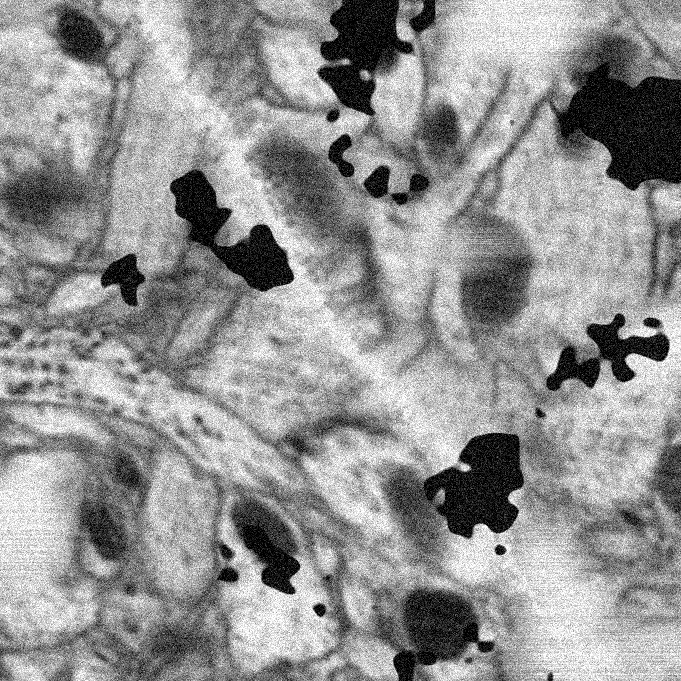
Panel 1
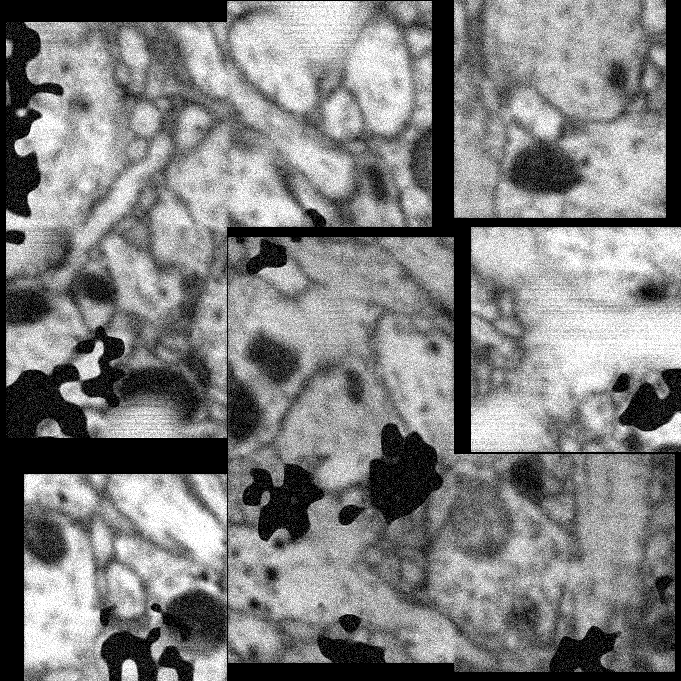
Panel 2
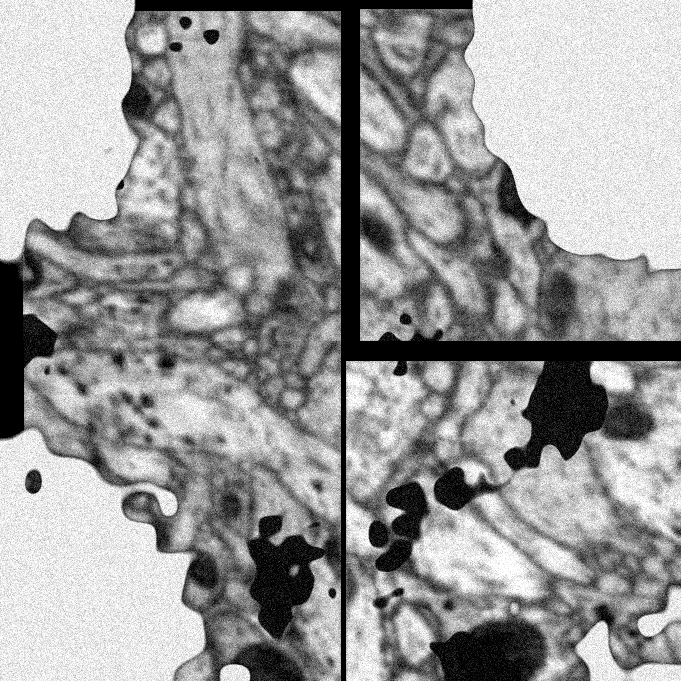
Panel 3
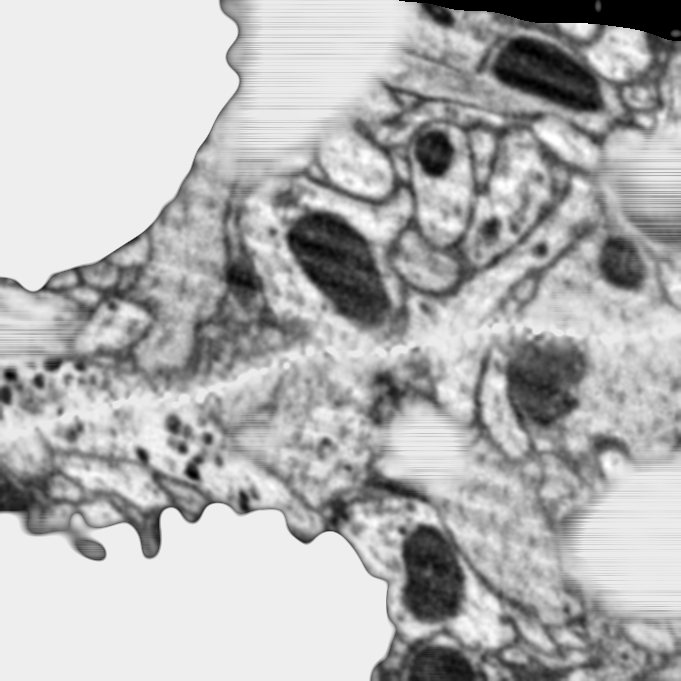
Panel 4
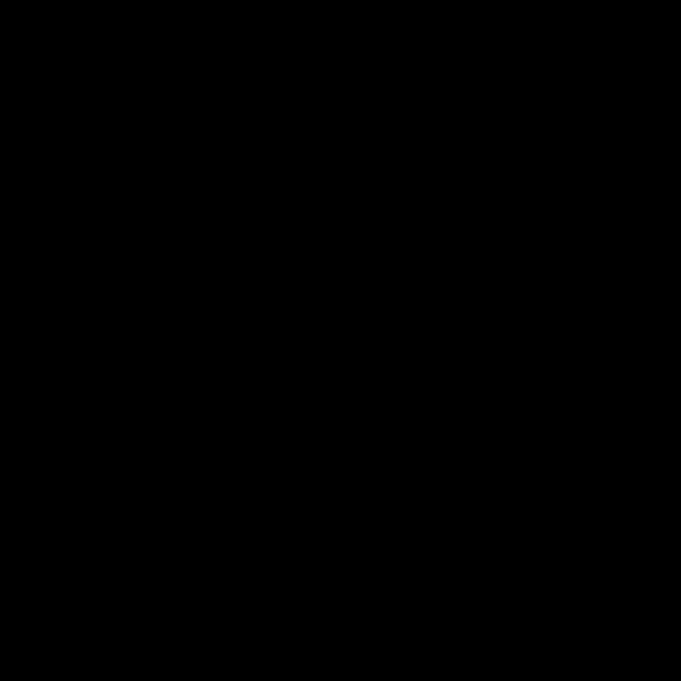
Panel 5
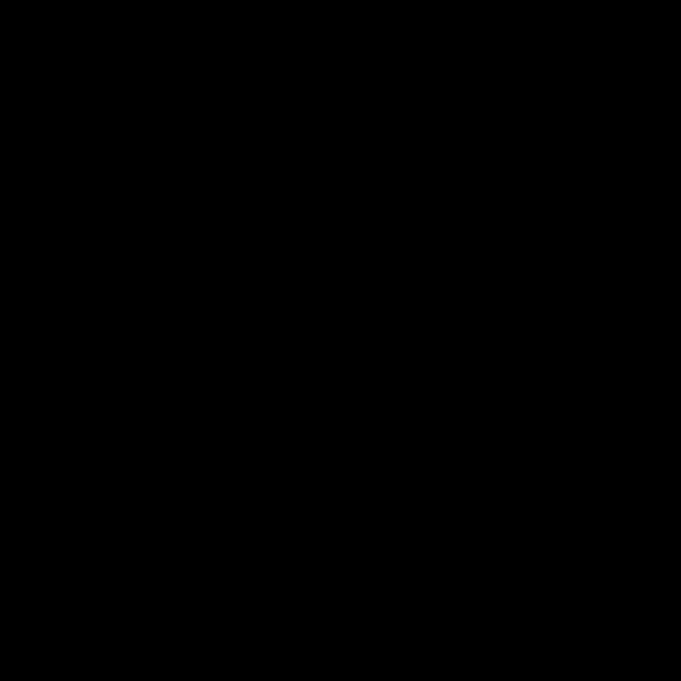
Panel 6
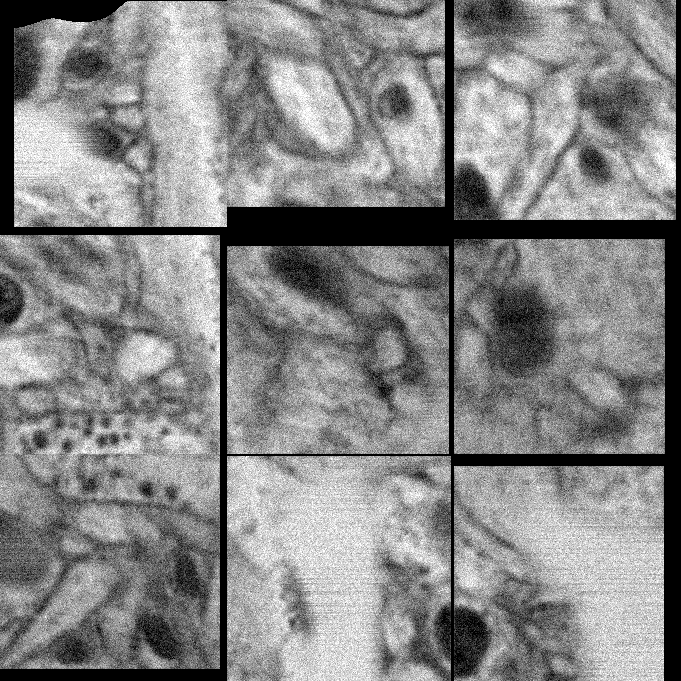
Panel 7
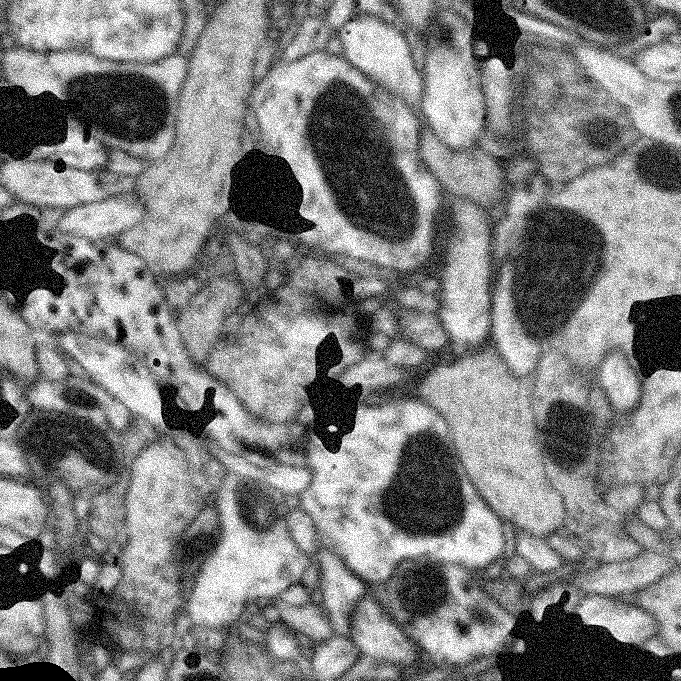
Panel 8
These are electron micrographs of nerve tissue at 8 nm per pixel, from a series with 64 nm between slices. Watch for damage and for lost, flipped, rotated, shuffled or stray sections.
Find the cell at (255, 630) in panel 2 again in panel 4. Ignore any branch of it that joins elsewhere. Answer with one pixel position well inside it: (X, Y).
(137, 483)

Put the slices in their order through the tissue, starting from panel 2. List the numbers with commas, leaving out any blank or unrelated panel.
2, 3, 7, 1, 4, 8

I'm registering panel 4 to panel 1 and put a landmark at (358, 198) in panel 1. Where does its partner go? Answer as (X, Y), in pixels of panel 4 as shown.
(394, 283)

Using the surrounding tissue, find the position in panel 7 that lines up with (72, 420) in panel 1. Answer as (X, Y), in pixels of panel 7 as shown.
(138, 523)

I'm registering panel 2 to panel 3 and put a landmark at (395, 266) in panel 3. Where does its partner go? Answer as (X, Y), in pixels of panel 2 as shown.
(286, 222)

